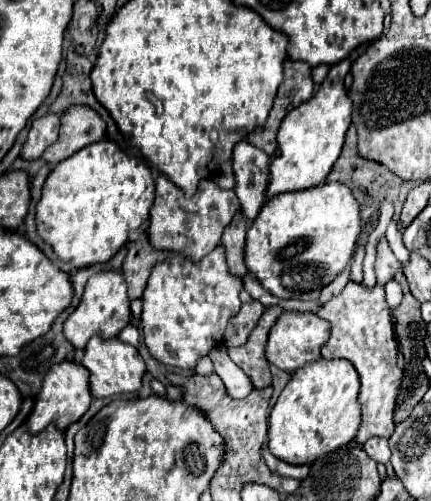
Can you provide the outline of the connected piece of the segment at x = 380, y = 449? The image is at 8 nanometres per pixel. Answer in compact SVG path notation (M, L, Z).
M373 436L369 438L369 442L363 444L363 450L369 454L369 458L373 458L375 462L389 462L389 456L391 456L391 450L387 446L387 438L381 438L381 436Z

